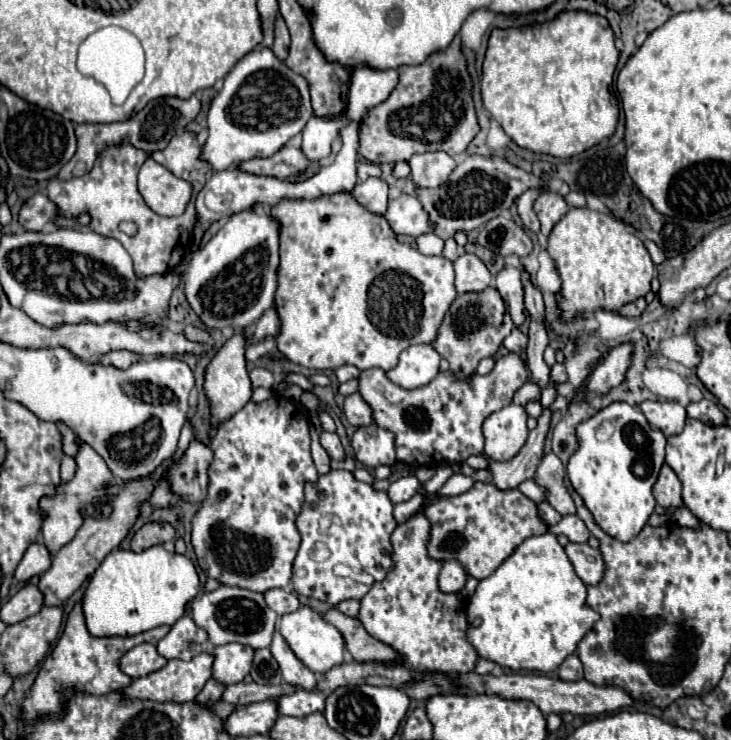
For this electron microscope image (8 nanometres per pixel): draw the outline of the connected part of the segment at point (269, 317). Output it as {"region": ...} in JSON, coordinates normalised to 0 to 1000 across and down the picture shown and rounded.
{"region":[[[372,415],[372,418],[367,418],[367,420],[356,428],[356,434],[345,442],[342,453],[337,455],[337,466],[353,464],[353,461],[358,461],[361,455],[380,455],[380,450],[383,450],[383,431],[380,431],[378,418]]]}

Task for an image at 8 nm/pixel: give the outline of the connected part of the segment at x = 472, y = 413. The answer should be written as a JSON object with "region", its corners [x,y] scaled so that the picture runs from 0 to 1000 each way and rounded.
{"region":[[[695,477],[695,480],[689,480],[689,482],[684,482],[684,485],[679,488],[679,496],[676,496],[673,504],[668,504],[665,509],[646,507],[640,515],[624,515],[624,512],[618,509],[618,504],[599,504],[599,509],[596,509],[591,518],[585,518],[583,523],[561,526],[561,528],[558,528],[558,526],[550,526],[550,523],[544,523],[544,520],[539,520],[536,515],[531,515],[531,509],[525,509],[525,501],[523,501],[523,499],[498,499],[498,501],[492,501],[492,507],[490,507],[490,531],[492,531],[495,539],[506,547],[512,572],[514,572],[517,577],[531,580],[531,582],[539,585],[539,601],[542,601],[542,615],[544,615],[544,623],[547,623],[547,626],[553,626],[553,628],[580,628],[580,623],[585,623],[585,628],[607,628],[607,626],[632,626],[632,623],[637,623],[643,615],[657,615],[657,612],[662,612],[662,588],[659,588],[659,580],[657,580],[662,564],[668,564],[668,561],[676,558],[676,555],[684,555],[684,553],[692,550],[692,547],[698,547],[698,545],[700,545],[700,534],[703,534],[720,515],[722,515],[722,499],[717,499],[714,482],[706,480],[706,477]]]}

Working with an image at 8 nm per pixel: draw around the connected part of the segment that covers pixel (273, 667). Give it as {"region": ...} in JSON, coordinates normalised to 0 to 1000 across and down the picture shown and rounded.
{"region":[[[350,877],[347,880],[347,893],[345,893],[342,912],[356,926],[380,926],[380,923],[386,923],[380,896],[372,888],[369,877]]]}

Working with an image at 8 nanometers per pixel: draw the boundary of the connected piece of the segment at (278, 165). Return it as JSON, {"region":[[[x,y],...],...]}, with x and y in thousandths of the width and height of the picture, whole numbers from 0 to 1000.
{"region":[[[405,182],[383,204],[378,204],[372,212],[334,218],[334,220],[326,223],[326,228],[337,231],[337,234],[380,239],[380,242],[391,242],[397,236],[413,234],[419,228],[419,223],[421,223],[421,215],[416,212],[412,196],[413,185],[412,182]]]}

